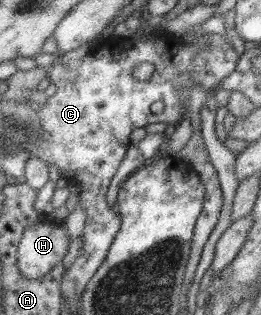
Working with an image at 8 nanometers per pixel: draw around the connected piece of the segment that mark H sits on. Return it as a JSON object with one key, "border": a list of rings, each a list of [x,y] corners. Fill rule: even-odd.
{"border":[[[63,222],[34,223],[24,227],[20,242],[16,247],[16,268],[20,276],[26,279],[38,279],[62,262],[67,254],[69,235]]]}

